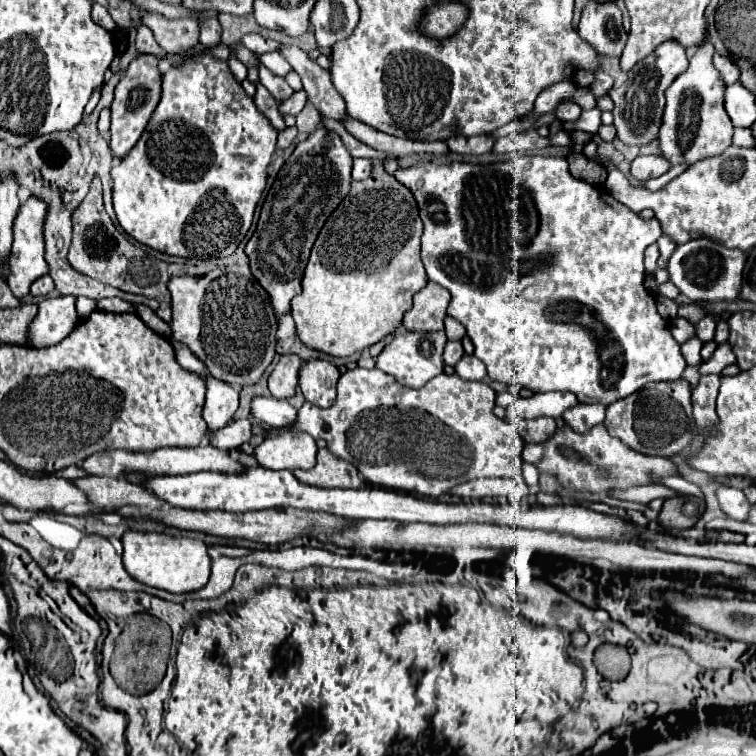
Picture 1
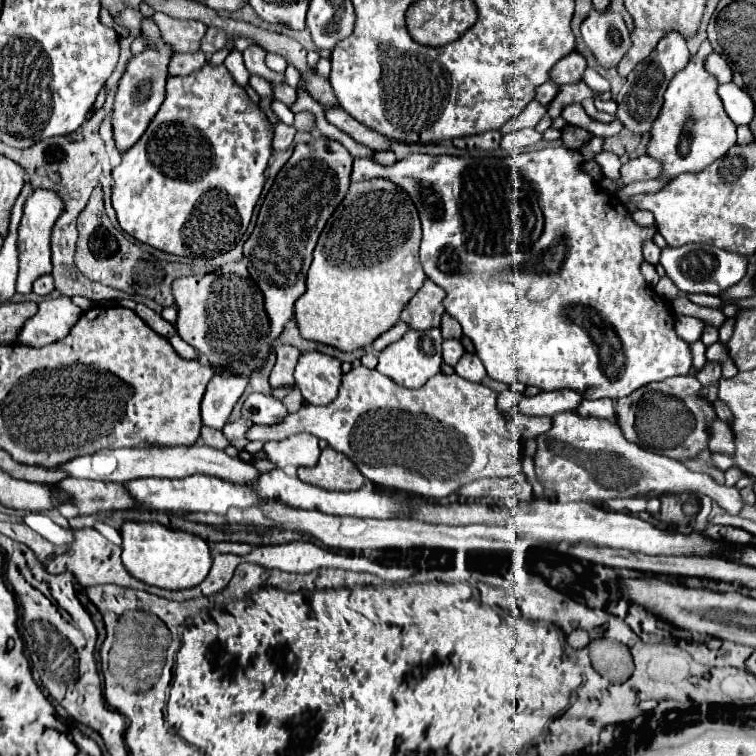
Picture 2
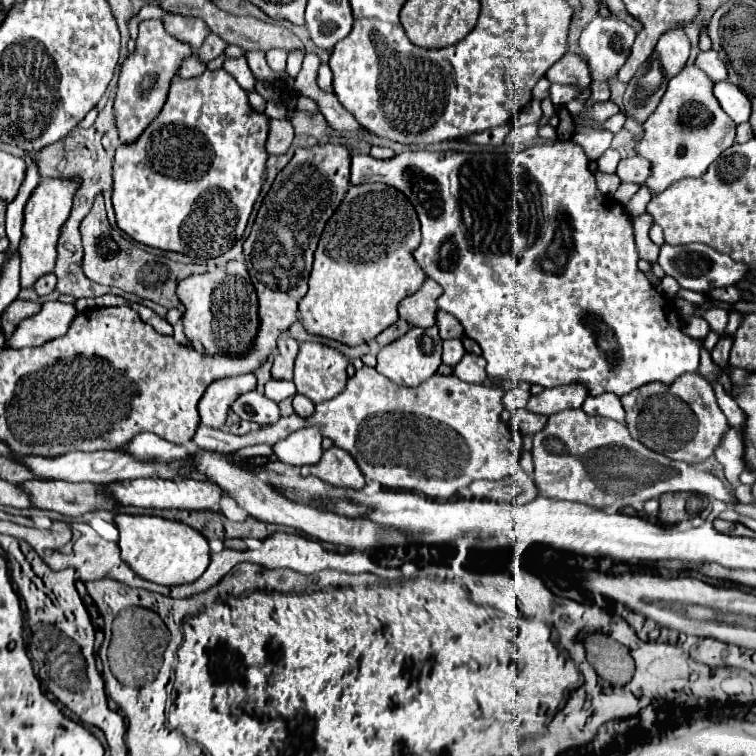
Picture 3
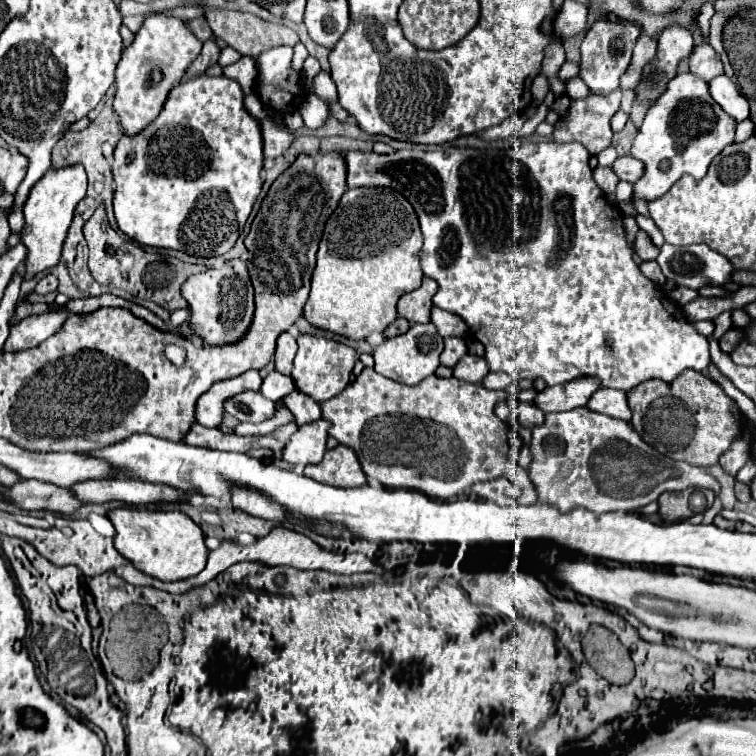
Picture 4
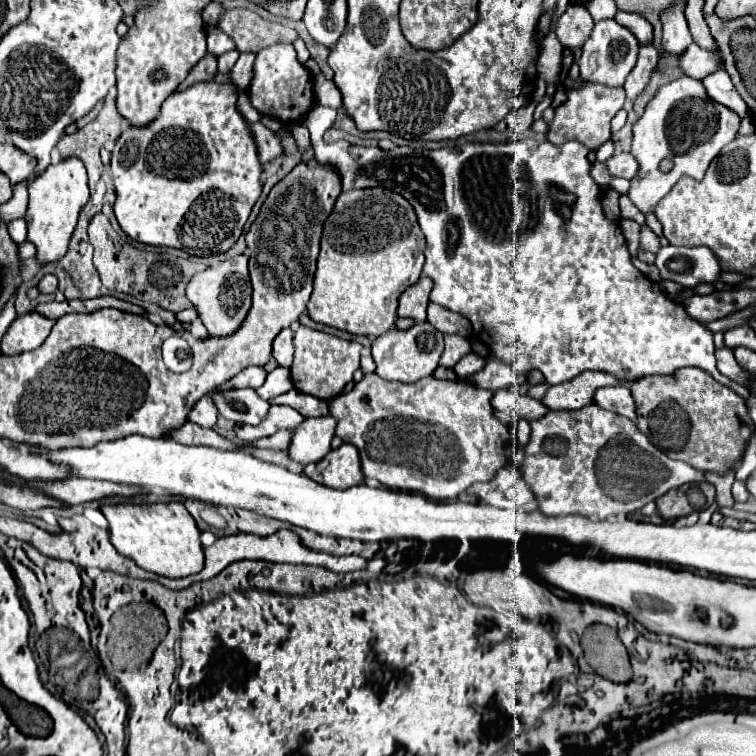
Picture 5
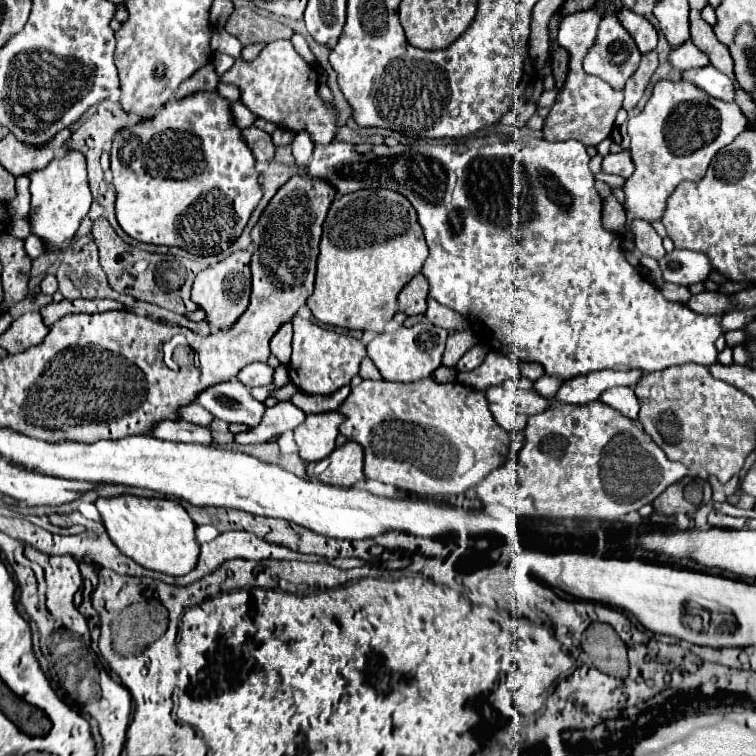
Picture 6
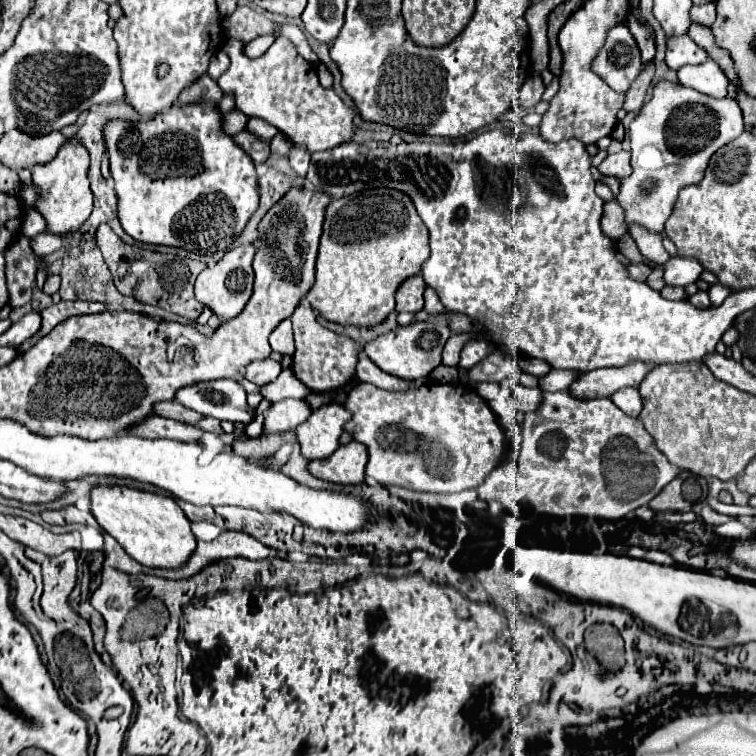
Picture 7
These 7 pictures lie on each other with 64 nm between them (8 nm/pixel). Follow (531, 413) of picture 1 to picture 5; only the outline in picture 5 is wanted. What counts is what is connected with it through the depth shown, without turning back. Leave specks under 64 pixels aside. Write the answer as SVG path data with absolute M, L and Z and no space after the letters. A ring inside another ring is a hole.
M584 372L584 374L578 374L578 378L572 378L570 382L550 386L542 402L550 410L576 410L590 404L598 388L616 386L616 384L626 384L626 382L618 382L614 374Z

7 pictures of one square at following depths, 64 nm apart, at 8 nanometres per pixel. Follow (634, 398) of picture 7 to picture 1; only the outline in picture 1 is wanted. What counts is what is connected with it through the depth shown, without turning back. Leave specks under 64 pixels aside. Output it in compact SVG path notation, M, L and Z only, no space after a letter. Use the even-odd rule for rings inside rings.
M576 404L570 410L566 410L562 414L562 418L576 432L588 432L590 426L604 422L604 418L606 418L606 406L598 406L598 404Z

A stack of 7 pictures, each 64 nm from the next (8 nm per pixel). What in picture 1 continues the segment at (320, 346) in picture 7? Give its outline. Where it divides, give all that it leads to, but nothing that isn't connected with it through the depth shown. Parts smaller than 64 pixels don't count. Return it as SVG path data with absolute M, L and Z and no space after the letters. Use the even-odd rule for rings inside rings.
M310 358L302 362L298 370L298 384L308 402L328 408L336 400L336 382L340 378L338 368L320 358Z

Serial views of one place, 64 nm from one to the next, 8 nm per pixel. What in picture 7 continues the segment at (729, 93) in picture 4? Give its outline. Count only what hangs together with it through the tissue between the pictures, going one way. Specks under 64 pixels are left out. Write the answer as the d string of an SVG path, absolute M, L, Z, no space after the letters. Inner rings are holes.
M712 58L698 66L682 66L678 70L678 82L712 98L724 98L728 92L728 78Z

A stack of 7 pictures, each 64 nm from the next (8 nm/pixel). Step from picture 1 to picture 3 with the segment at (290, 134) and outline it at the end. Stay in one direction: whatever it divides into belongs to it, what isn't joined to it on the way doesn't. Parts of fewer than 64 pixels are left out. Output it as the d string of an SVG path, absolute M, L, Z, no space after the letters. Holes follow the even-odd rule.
M268 120L270 130L268 130L268 140L266 140L266 152L270 156L284 154L294 138L292 124L288 120Z

